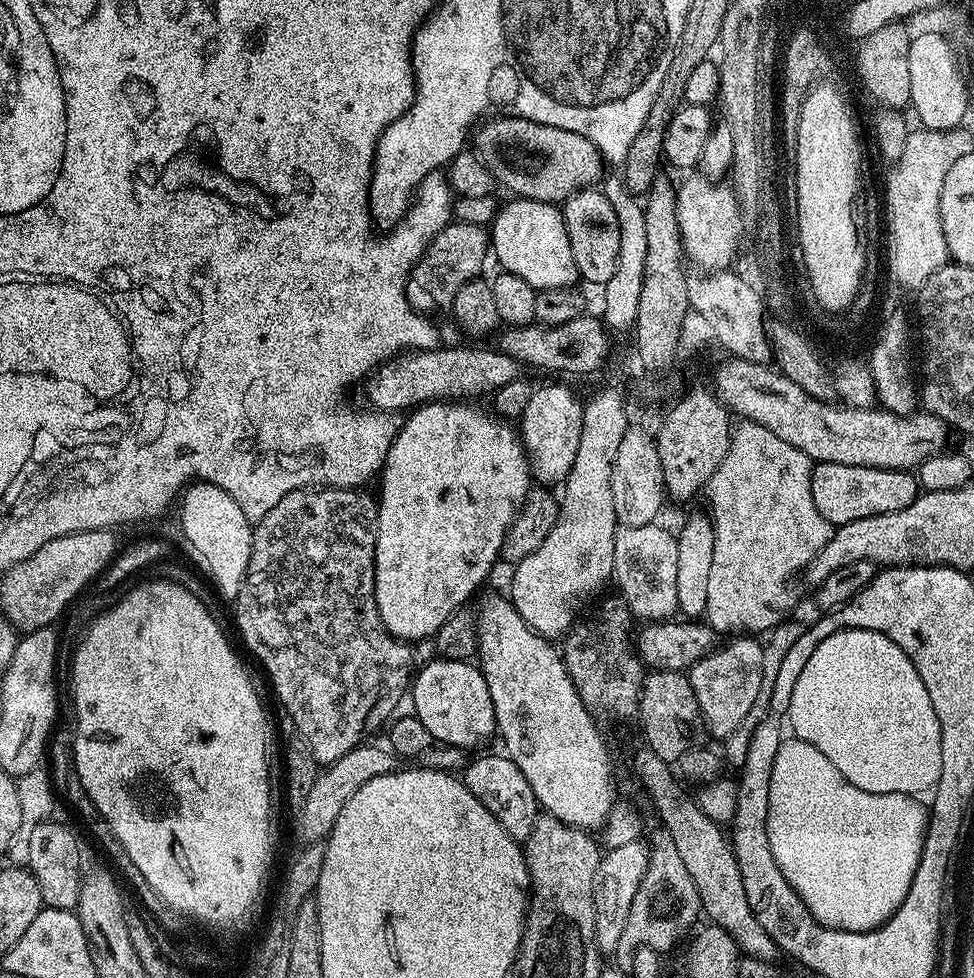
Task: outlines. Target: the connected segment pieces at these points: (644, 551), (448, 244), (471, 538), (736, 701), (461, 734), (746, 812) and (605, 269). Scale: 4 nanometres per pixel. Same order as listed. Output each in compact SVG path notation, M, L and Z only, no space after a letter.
M660 522L653 523L650 528L652 536L638 534L637 529L617 527L614 534L614 584L620 587L623 603L633 617L640 622L655 622L675 617L678 612L677 571L678 571L678 540L674 532L663 528Z
M449 222L430 242L424 259L412 269L406 286L406 298L420 316L436 318L439 312L447 313L454 302L454 294L466 282L477 279L484 268L484 255L490 252L490 236L484 228Z
M433 402L430 404L422 404L413 407L407 413L408 421L399 425L394 442L388 445L388 457L384 463L384 470L379 477L378 485L380 484L380 492L378 491L378 511L376 513L376 601L378 602L378 614L382 618L382 622L386 626L386 630L392 636L398 637L399 640L407 640L415 642L418 640L426 639L428 637L435 637L436 631L442 626L442 622L446 622L446 618L450 618L450 614L454 614L456 608L463 608L469 603L468 599L472 596L472 591L475 588L480 588L484 584L484 579L492 572L492 567L495 566L496 560L498 564L498 557L504 545L504 540L508 537L508 528L511 526L513 520L516 518L518 506L523 505L524 501L528 498L528 493L534 484L534 477L528 467L528 457L522 447L522 436L515 427L511 428L507 419L501 418L495 411L487 412L484 408L479 408L479 403L476 402Z
M732 638L729 644L719 647L703 656L687 673L694 698L698 698L700 717L709 737L728 736L740 728L740 723L752 712L760 691L765 691L764 652L760 649L759 639Z
M435 658L415 673L410 685L414 715L430 730L433 741L450 748L471 750L497 735L494 702L486 678L475 663Z
M738 772L738 806L730 825L730 839L732 849L738 858L738 866L742 870L742 886L746 886L746 899L750 901L750 910L758 918L766 934L772 936L772 928L817 928L820 924L814 914L806 907L801 896L790 886L770 852L770 838L768 837L767 822L770 810L770 773L768 772Z
M595 187L580 189L563 201L562 211L566 222L566 234L570 238L570 251L574 254L574 266L583 283L604 285L618 266L618 214L616 205L607 200Z

